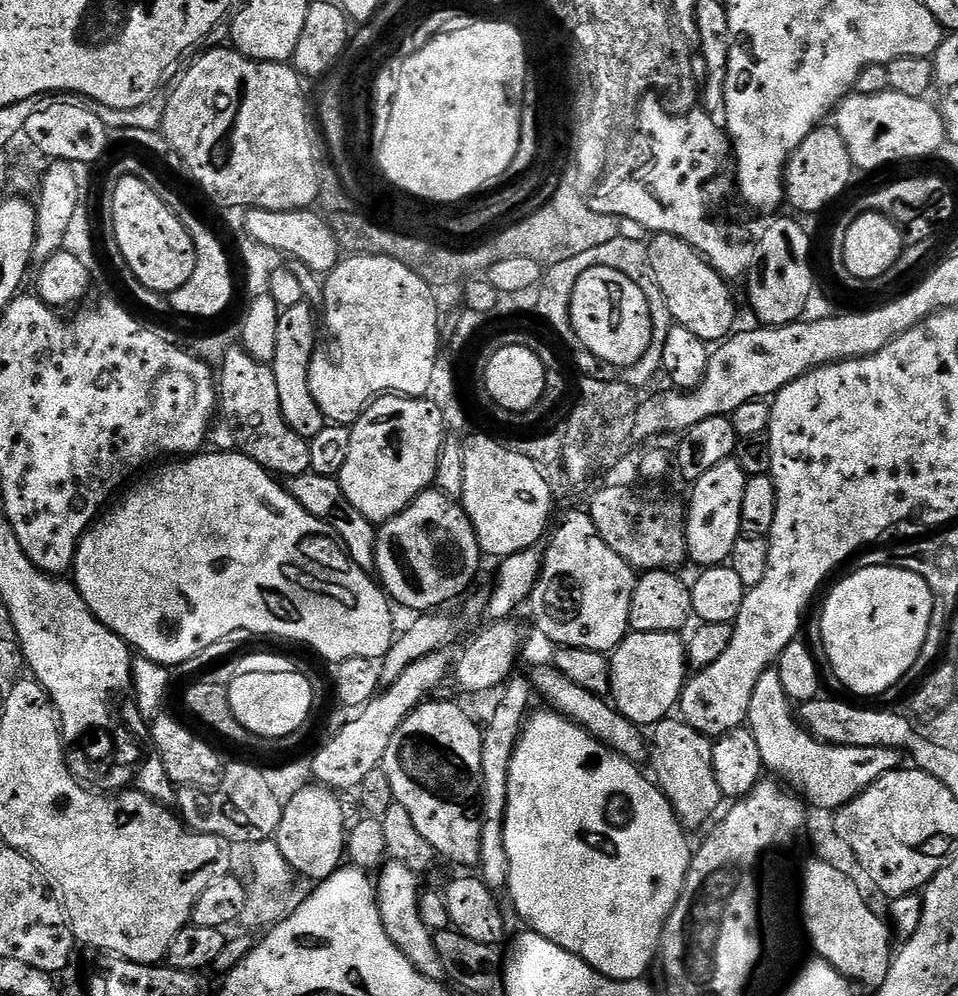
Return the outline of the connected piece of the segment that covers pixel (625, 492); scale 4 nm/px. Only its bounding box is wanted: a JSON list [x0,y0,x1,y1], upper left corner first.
[590,488,688,573]

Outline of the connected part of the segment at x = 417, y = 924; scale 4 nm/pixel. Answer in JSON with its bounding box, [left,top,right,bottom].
[374,858,444,979]

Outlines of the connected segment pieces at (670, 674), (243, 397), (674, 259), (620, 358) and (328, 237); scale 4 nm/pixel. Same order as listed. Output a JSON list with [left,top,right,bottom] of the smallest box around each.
[[610,631,690,726],[218,346,311,478],[647,234,737,342],[569,266,652,369],[242,208,342,274]]

